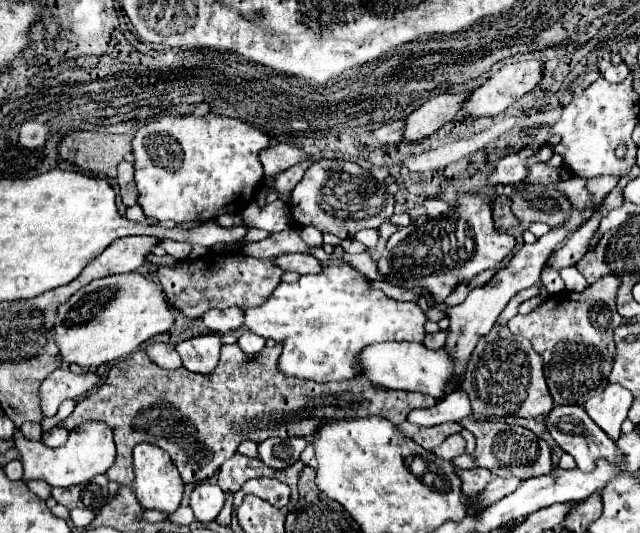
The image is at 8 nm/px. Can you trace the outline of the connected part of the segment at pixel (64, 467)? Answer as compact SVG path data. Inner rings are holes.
M98 421L82 423L80 427L70 431L70 437L66 445L62 447L46 447L40 441L26 441L20 431L16 431L16 449L20 453L20 461L24 467L22 481L44 481L50 487L72 487L78 483L86 483L94 479L100 473L106 473L116 457L114 439L108 425L102 425Z

